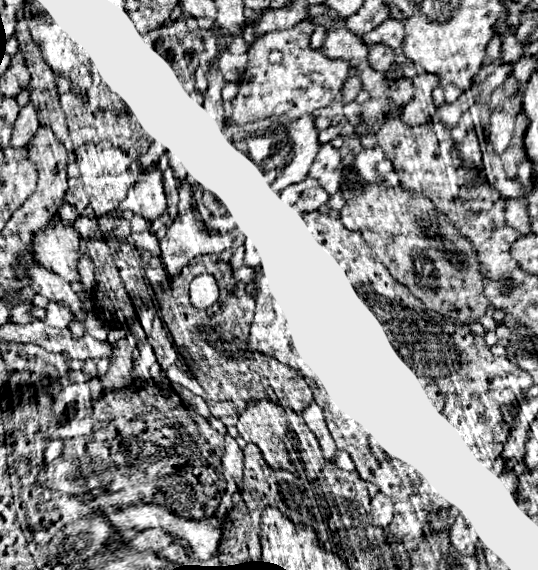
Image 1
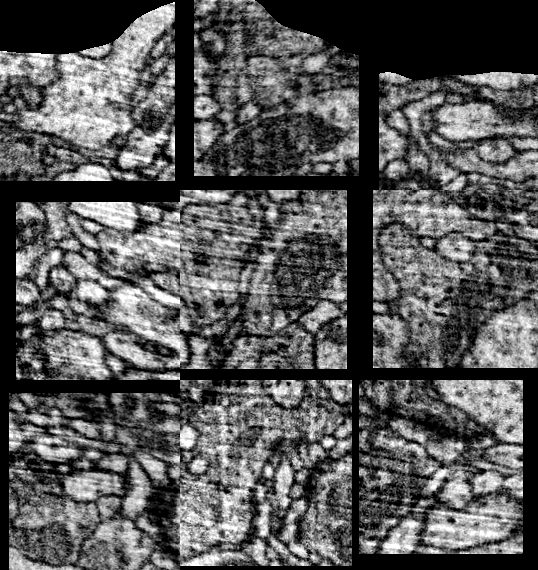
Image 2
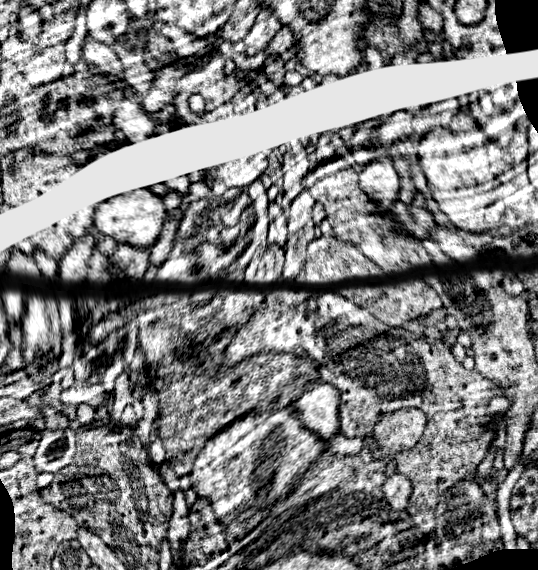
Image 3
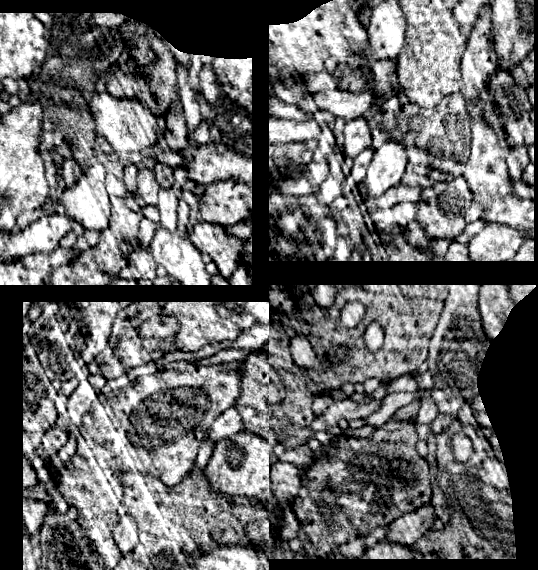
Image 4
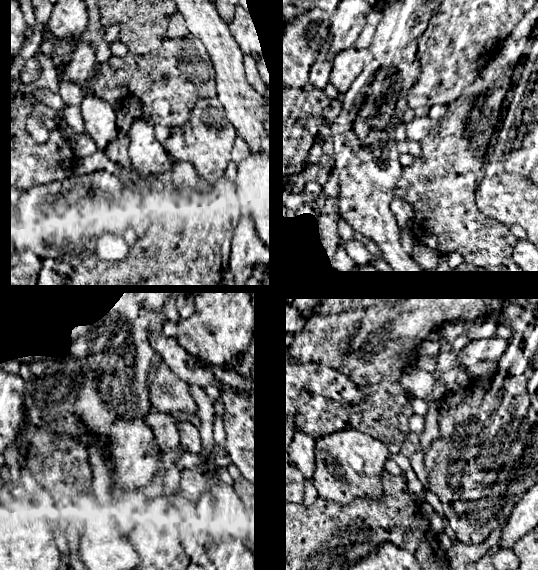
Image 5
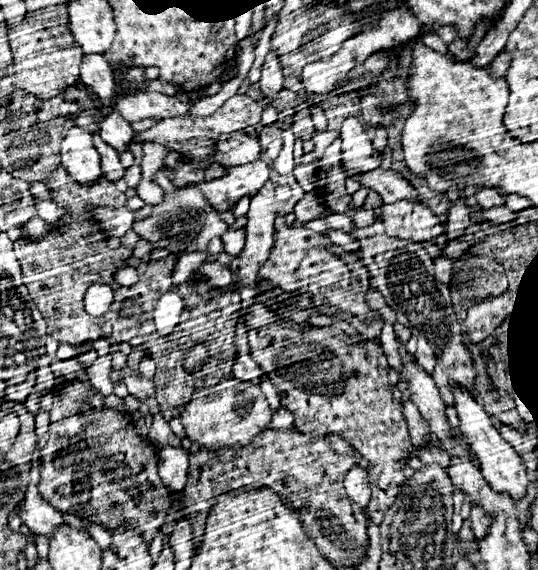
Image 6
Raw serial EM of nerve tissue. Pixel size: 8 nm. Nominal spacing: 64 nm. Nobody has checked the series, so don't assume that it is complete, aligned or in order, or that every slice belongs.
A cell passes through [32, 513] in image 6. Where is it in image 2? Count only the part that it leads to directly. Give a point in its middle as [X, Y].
[400, 542]

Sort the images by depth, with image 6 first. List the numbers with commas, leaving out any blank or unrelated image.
6, 4, 2, 5, 3, 1

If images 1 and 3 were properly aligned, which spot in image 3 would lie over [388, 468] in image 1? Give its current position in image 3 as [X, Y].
[405, 454]

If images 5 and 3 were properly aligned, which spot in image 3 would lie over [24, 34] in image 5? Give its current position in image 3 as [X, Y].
[155, 12]

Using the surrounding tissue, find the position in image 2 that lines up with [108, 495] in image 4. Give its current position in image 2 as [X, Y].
[412, 226]

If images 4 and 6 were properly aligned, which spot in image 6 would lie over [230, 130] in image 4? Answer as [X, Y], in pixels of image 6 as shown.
[223, 95]

